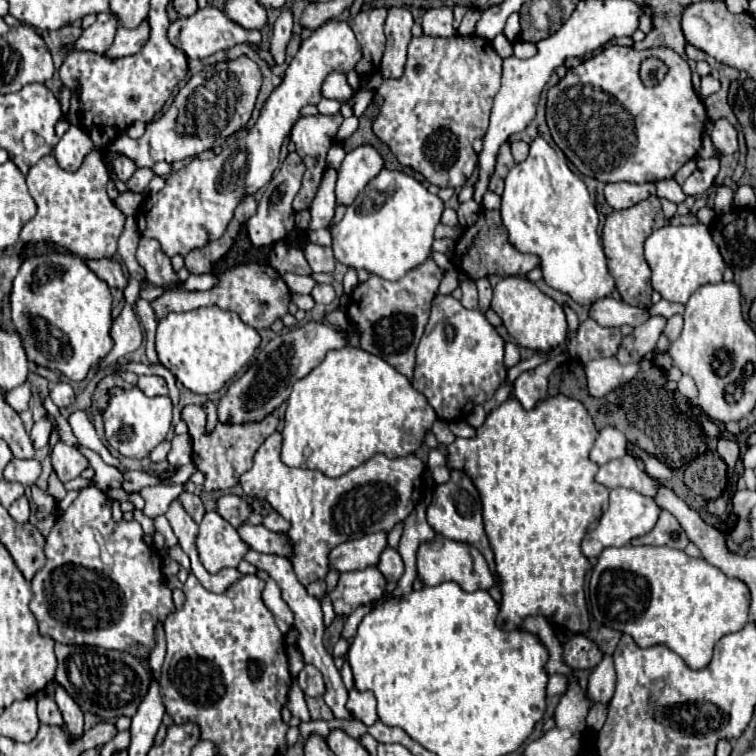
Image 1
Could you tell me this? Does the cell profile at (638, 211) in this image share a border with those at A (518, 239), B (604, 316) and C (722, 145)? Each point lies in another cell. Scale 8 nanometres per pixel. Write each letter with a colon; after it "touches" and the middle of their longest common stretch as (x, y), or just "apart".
A: touches (607, 263)
B: touches (630, 305)
C: apart

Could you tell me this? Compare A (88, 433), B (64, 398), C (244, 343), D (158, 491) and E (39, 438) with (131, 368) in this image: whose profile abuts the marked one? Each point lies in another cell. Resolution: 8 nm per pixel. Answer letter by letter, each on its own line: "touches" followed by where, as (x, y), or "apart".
A: apart
B: apart
C: touches (174, 375)
D: apart
E: apart

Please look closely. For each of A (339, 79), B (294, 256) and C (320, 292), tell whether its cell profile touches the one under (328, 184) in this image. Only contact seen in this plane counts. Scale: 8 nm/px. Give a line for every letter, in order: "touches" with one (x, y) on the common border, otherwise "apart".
A: apart
B: apart
C: apart

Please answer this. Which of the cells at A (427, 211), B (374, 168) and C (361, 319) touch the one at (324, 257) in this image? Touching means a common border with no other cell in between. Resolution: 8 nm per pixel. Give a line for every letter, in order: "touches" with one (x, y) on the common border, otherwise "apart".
A: touches (333, 253)
B: apart
C: apart

